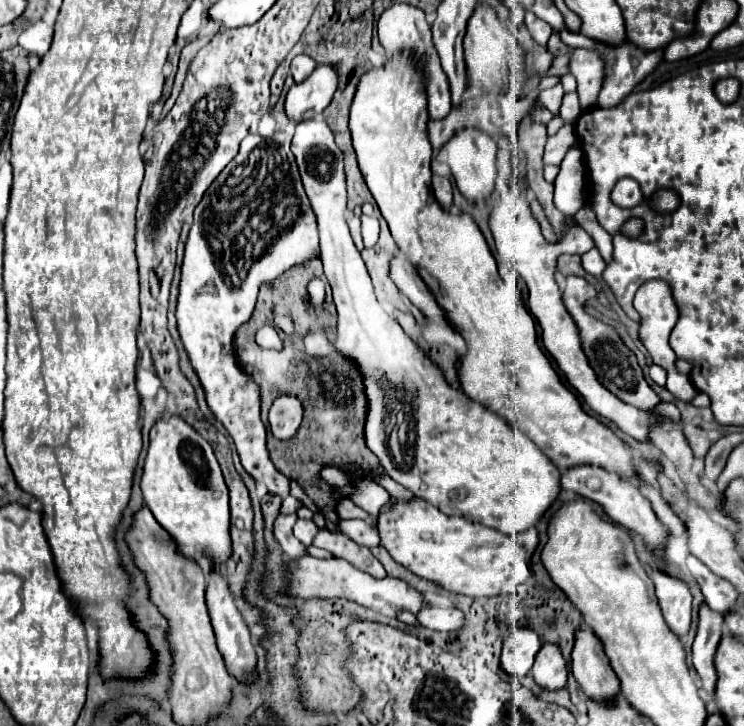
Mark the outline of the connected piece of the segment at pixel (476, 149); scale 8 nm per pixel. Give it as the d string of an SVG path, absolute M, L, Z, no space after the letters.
M465 128L465 130L457 132L441 148L437 158L441 162L449 164L459 192L471 204L485 202L493 194L495 180L497 180L497 144L495 144L495 140L491 136L487 136L487 134L483 134L481 130L475 130L475 128Z

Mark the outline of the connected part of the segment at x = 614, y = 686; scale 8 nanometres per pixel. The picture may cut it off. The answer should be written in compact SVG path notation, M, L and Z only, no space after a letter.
M587 626L575 632L573 676L587 698L611 700L619 694L619 680L603 650L603 642Z

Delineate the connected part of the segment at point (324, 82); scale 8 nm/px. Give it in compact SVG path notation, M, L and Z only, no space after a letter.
M317 66L307 80L295 84L287 92L285 96L287 118L293 124L315 118L329 106L335 94L335 86L337 86L337 74L333 66Z

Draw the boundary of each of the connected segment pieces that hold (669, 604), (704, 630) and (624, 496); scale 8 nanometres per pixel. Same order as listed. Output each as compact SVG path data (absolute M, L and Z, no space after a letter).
M653 570L651 578L655 582L659 606L669 628L679 636L687 634L691 626L691 608L693 608L691 606L693 596L689 592L687 582L659 570Z
M707 604L701 606L699 612L699 628L693 642L693 666L701 678L701 686L705 692L713 694L715 690L715 666L713 656L717 650L717 644L723 634L723 618L721 614L715 614L707 608Z
M583 464L583 466L573 466L565 472L561 472L561 488L565 490L573 490L575 494L583 496L583 498L589 498L597 504L603 506L603 510L607 512L607 516L621 524L623 528L629 528L629 530L635 530L637 534L643 536L645 544L649 548L655 548L655 554L657 556L663 556L663 546L667 544L667 528L657 520L653 508L651 508L651 502L639 492L639 488L629 482L627 478L621 478L619 474L611 472L611 470L605 470L605 468L599 468L599 466L591 466L591 464Z

